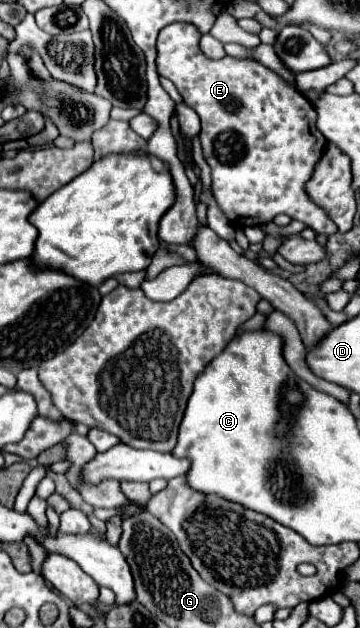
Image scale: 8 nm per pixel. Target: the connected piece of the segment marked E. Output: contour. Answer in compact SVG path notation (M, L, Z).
M171 23L163 27L157 37L157 71L173 81L183 97L183 103L195 109L201 119L199 143L203 157L213 171L213 195L219 209L237 227L265 225L275 215L285 213L291 219L305 223L319 235L337 233L337 225L305 193L305 181L311 177L313 167L328 143L317 129L317 113L311 101L281 75L253 59L223 57L213 61L205 57L199 49L199 37L201 33L191 23Z

